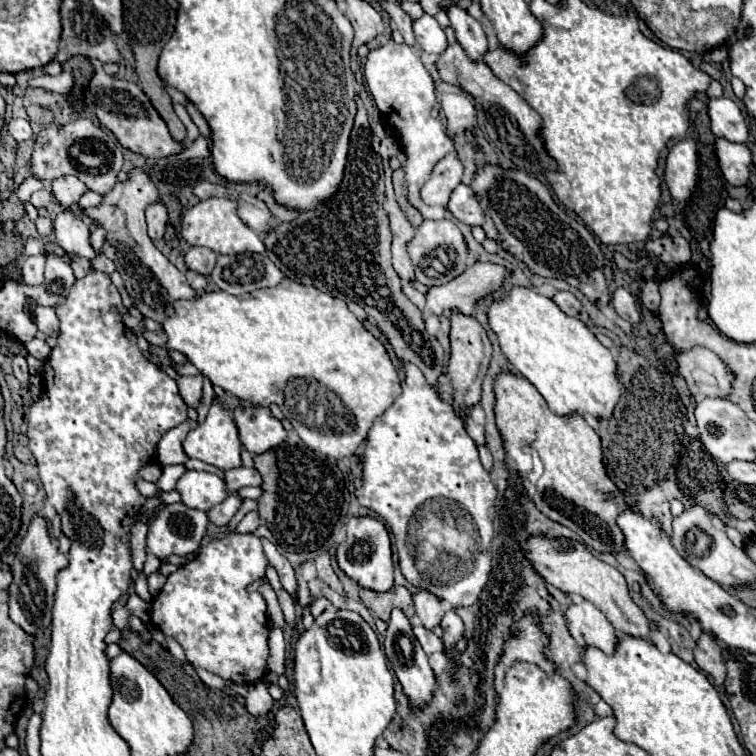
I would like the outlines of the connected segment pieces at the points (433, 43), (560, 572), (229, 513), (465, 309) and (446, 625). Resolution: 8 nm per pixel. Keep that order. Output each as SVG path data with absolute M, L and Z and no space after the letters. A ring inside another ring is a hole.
M424 14L422 18L414 20L414 34L418 38L418 44L424 52L430 52L430 54L442 54L448 46L446 42L446 34L444 30L438 26L438 22Z
M542 536L542 540L526 540L526 548L530 548L530 560L534 560L534 568L542 572L546 582L550 582L552 586L566 594L578 594L596 604L618 632L648 640L654 626L646 618L644 610L632 600L626 580L616 568L598 560L592 552L588 552L584 544L568 538L546 540L546 536Z
M232 492L222 504L216 504L214 508L208 510L208 516L210 516L210 522L212 524L218 524L218 526L224 526L232 520L232 516L238 512L242 504L242 498L238 496L238 492Z
M476 262L472 268L466 268L466 272L462 272L462 276L450 280L448 284L442 286L432 286L430 292L426 294L426 306L424 306L424 316L430 314L442 314L444 310L452 310L458 308L462 314L472 314L476 310L476 304L480 298L490 296L498 290L502 290L504 280L510 276L512 272L502 266L502 264L492 264L492 262Z
M448 610L444 614L444 618L442 618L442 628L444 628L444 636L442 636L444 646L450 652L450 656L454 658L456 654L452 652L452 646L462 638L462 634L464 634L464 622L462 622L462 618L454 610Z

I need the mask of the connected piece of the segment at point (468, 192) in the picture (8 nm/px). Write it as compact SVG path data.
M458 184L450 196L448 202L448 210L452 212L454 218L458 218L460 222L468 224L468 226L482 226L484 222L484 212L478 204L478 198L474 194L474 190L466 184Z

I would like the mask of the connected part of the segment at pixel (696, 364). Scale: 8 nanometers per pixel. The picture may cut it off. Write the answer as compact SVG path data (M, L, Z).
M690 348L676 352L680 372L692 392L700 398L728 398L734 374L722 358L706 348Z

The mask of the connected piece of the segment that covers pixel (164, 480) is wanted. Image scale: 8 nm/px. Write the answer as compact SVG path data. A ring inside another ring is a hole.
M184 464L166 466L164 472L162 472L162 476L160 476L160 480L156 482L156 486L158 486L160 490L164 490L164 492L170 492L170 490L174 490L178 478L180 478L184 472L186 472L186 466L184 466Z

